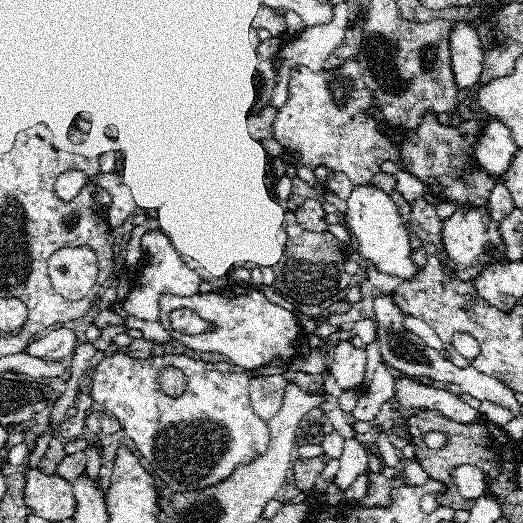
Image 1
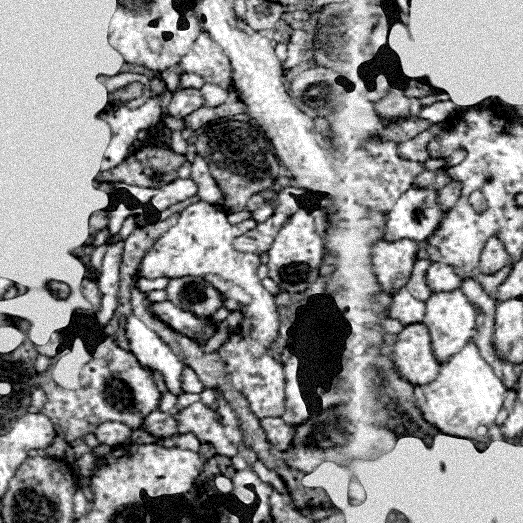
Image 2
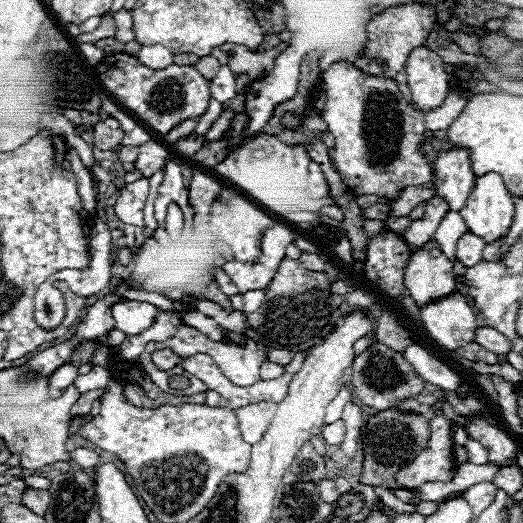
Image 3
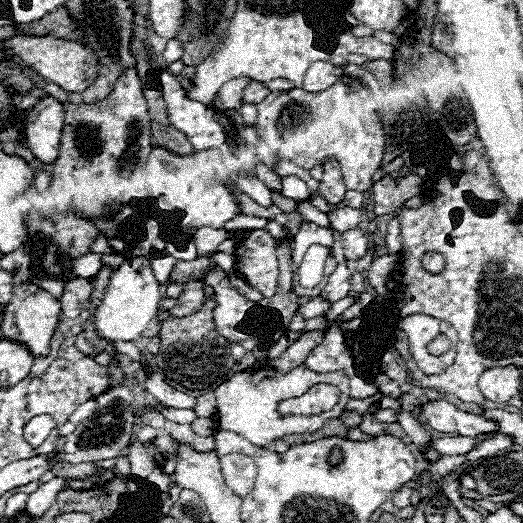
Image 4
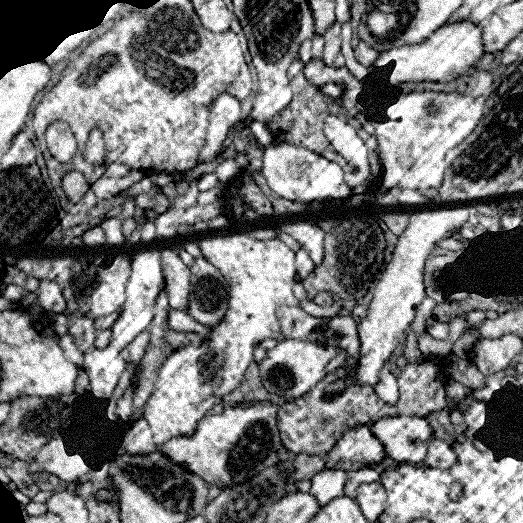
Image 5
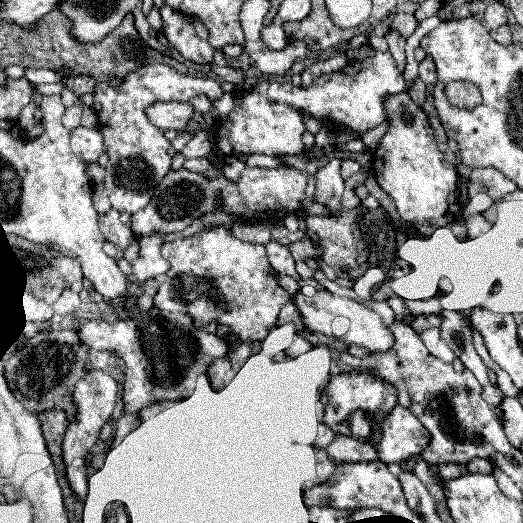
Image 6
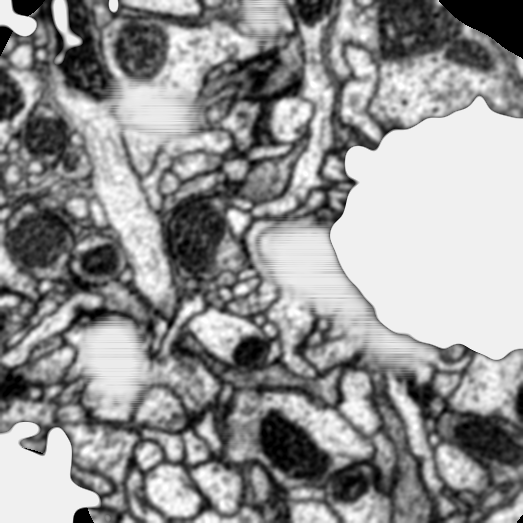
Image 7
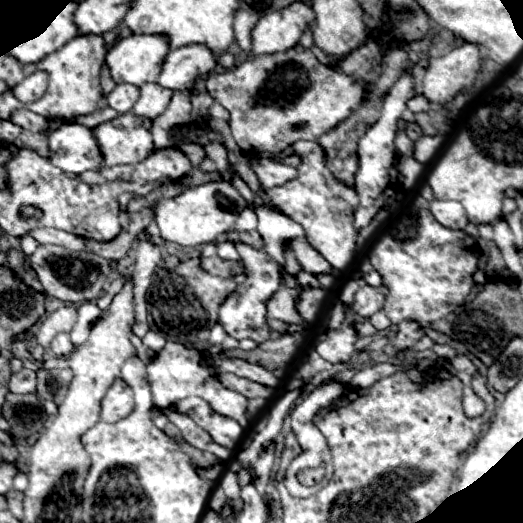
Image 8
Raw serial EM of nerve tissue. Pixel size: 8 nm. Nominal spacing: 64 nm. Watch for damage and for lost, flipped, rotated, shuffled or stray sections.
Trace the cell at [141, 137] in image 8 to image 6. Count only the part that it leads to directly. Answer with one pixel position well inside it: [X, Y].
[347, 393]

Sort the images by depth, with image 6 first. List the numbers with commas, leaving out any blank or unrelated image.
6, 1, 4, 8, 3, 7, 2, 5

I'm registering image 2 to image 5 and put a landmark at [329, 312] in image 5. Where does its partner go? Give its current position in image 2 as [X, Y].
[269, 204]

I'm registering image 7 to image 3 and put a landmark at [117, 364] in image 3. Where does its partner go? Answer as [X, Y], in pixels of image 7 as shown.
[268, 75]

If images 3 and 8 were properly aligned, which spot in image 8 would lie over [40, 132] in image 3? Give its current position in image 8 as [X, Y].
[457, 378]

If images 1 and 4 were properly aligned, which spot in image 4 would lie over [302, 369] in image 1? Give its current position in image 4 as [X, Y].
[203, 450]

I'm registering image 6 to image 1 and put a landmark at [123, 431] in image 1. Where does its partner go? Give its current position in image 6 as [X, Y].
[507, 41]

